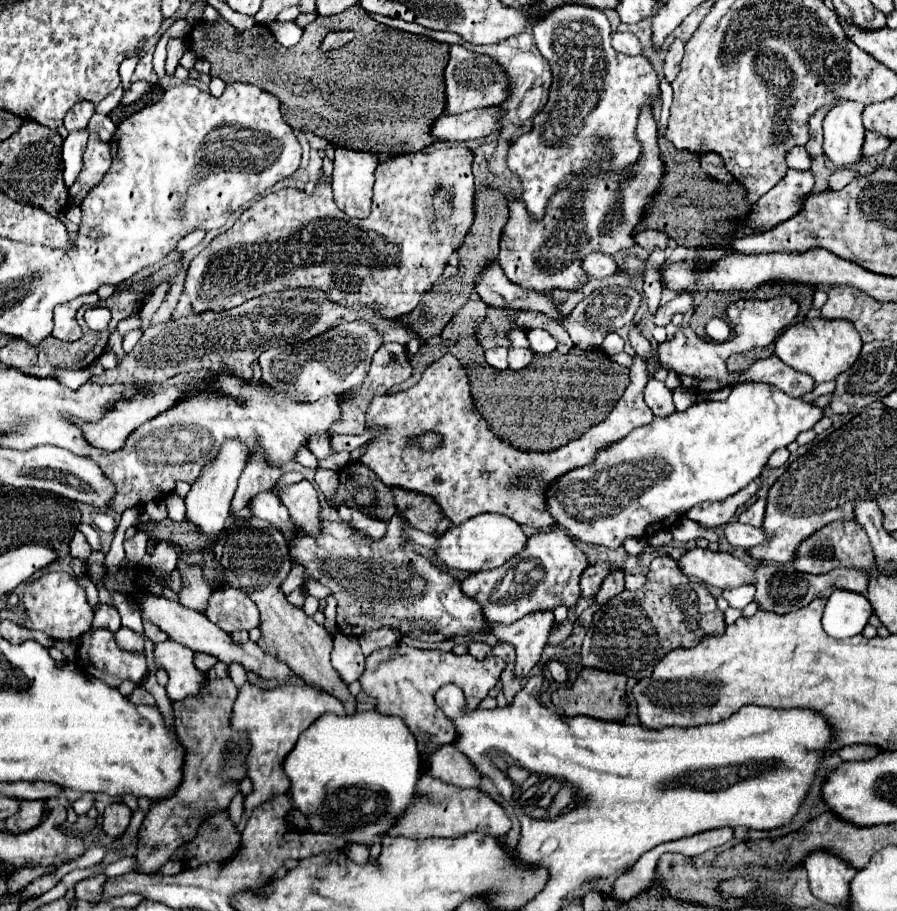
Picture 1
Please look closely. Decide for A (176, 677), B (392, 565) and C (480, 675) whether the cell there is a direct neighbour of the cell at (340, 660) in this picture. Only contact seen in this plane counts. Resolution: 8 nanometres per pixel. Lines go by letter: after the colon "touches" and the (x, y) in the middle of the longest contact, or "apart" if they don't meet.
A: apart
B: touches (348, 635)
C: touches (364, 668)

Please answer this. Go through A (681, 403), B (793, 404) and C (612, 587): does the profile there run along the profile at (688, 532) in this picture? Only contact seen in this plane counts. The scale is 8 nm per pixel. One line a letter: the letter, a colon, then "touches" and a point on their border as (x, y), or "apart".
A: apart
B: touches (675, 522)
C: apart

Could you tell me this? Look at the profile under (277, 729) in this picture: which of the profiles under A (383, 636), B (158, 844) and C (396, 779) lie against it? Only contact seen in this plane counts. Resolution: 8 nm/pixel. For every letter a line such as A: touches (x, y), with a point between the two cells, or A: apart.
A: apart
B: touches (239, 731)
C: touches (297, 740)

